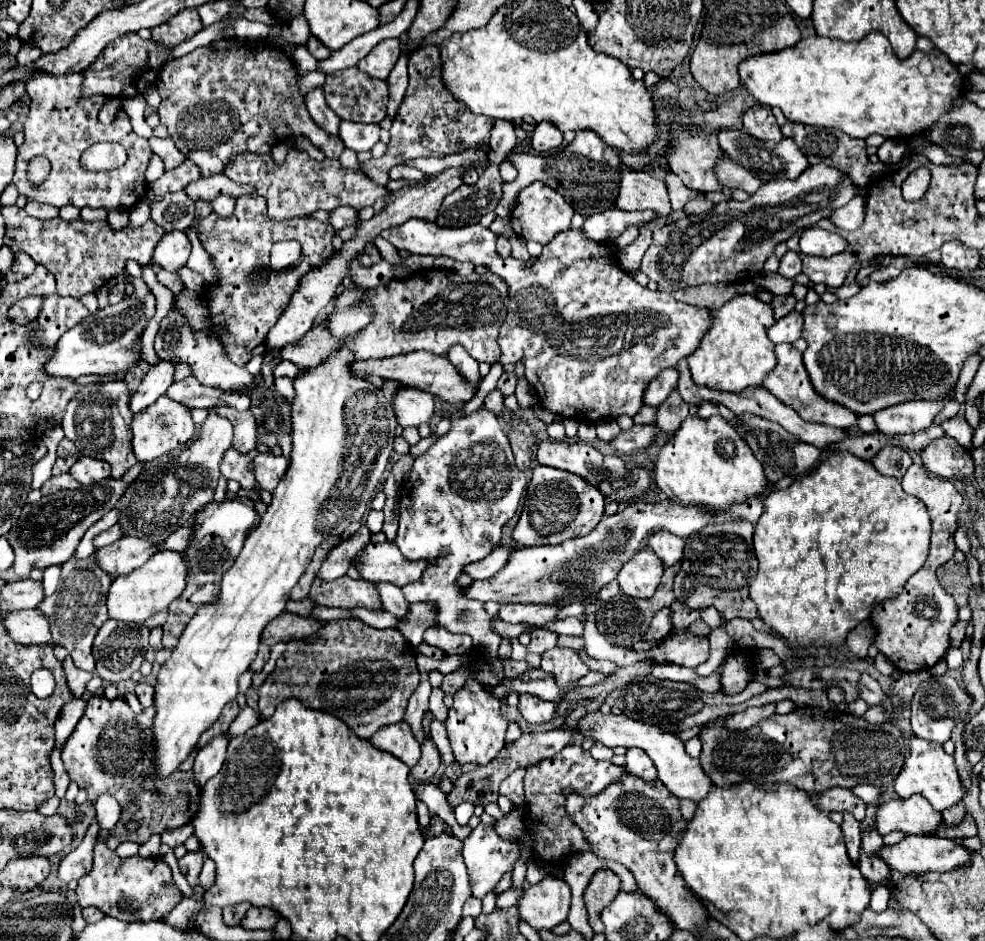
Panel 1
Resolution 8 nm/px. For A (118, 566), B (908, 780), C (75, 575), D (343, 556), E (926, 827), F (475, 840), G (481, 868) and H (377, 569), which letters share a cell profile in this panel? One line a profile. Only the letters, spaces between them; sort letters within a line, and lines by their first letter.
A
B
C
D
E
F G
H

